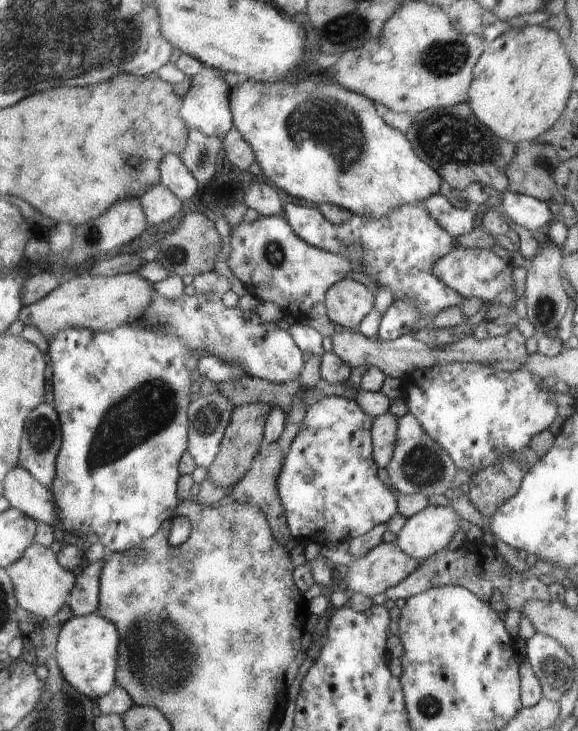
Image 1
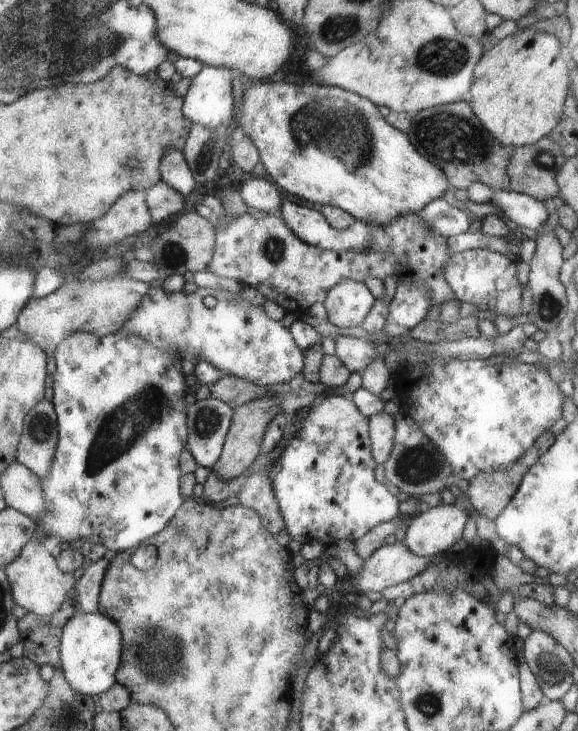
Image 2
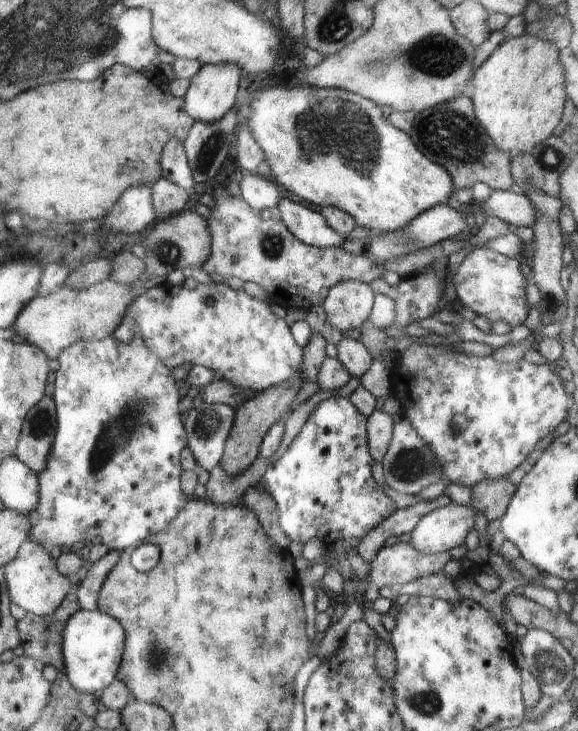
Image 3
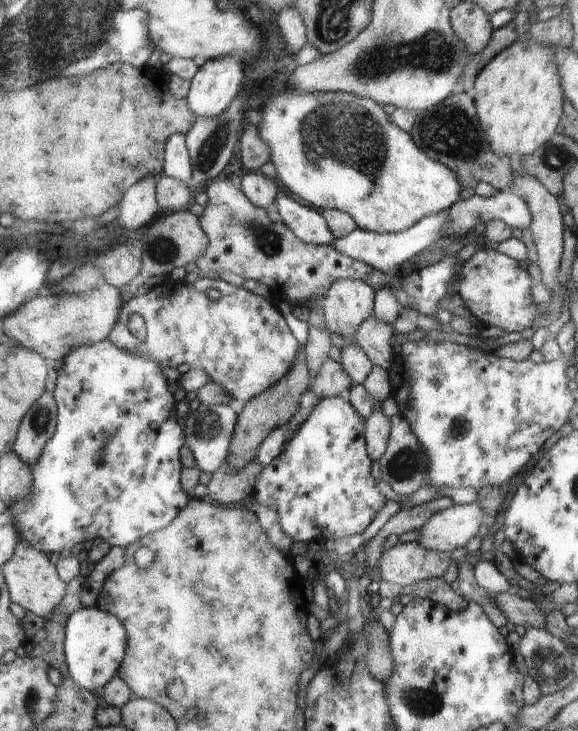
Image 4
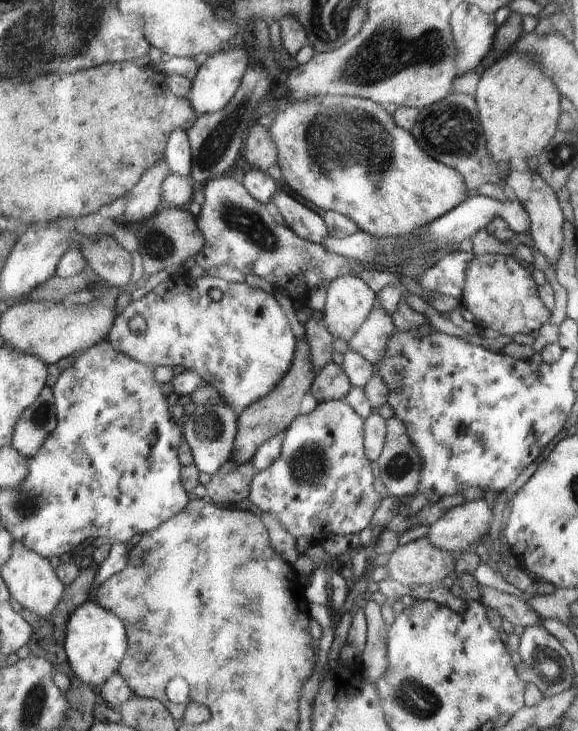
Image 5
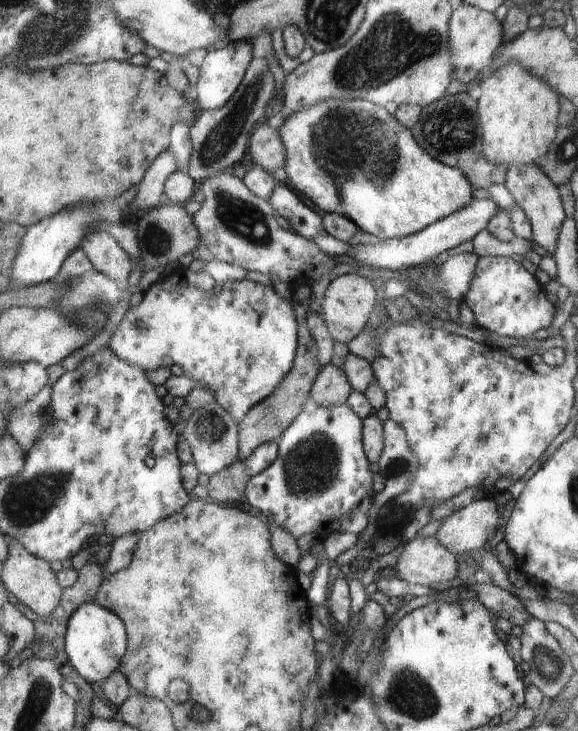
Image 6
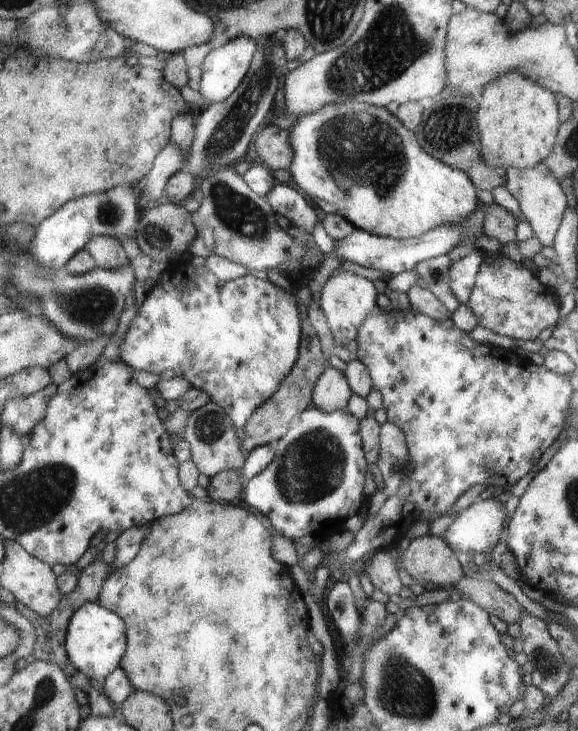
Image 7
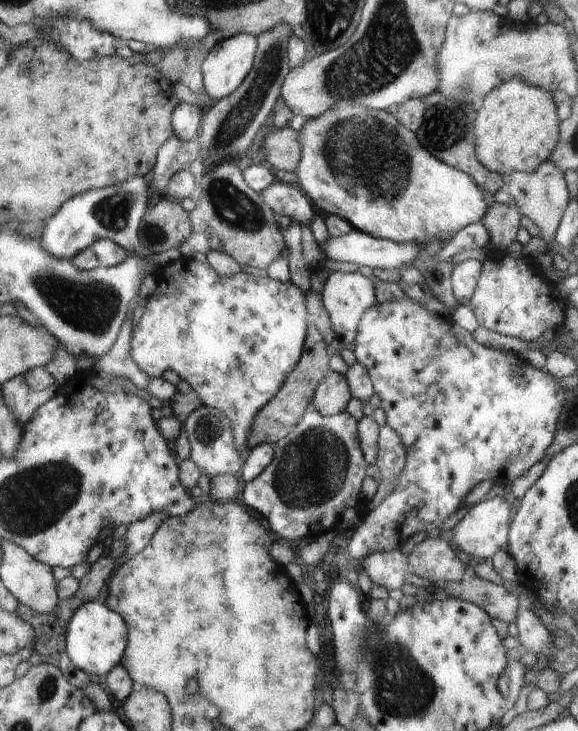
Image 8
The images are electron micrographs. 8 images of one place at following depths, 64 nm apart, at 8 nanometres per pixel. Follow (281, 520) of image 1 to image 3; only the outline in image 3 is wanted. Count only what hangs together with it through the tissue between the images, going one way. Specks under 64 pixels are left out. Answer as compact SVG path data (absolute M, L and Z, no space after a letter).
M261 482L246 492L242 498L242 504L248 506L250 510L255 510L255 513L259 515L263 529L273 541L276 538L276 542L280 546L284 546L284 548L290 544L290 539L282 532L282 527L279 523L278 507L272 500L272 496L264 490Z

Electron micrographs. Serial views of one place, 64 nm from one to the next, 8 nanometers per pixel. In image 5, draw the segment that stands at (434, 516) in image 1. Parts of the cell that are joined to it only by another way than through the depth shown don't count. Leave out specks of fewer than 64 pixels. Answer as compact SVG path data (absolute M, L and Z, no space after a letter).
M484 499L465 501L435 520L428 528L427 538L440 550L466 552L488 530L490 514Z

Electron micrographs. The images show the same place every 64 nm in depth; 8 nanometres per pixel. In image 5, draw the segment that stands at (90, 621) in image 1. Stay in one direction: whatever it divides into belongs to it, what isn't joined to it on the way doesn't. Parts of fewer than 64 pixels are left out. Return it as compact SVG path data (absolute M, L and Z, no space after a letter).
M94 600L80 605L69 622L66 639L67 652L72 670L78 680L88 686L102 686L117 672L127 647L127 632L124 623L111 611Z

